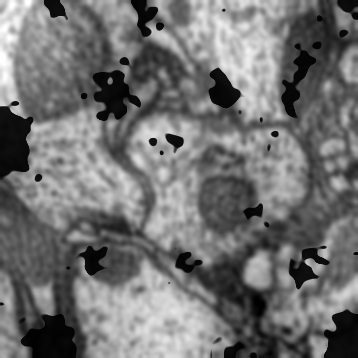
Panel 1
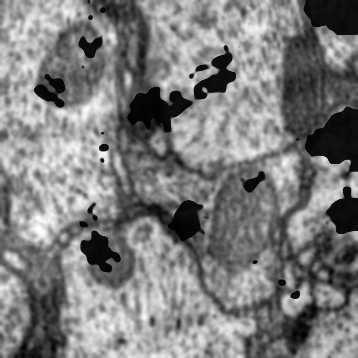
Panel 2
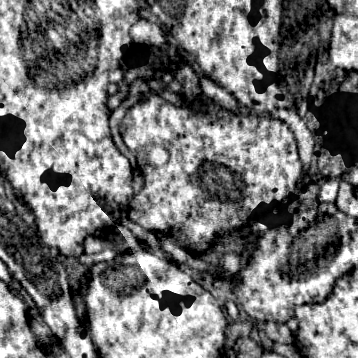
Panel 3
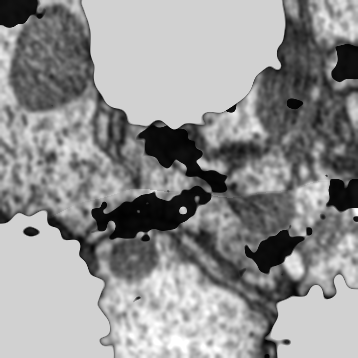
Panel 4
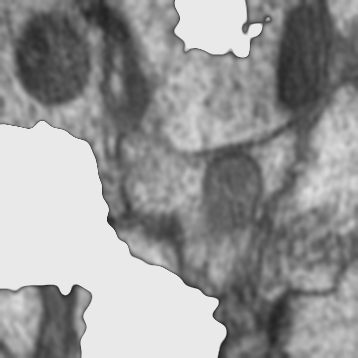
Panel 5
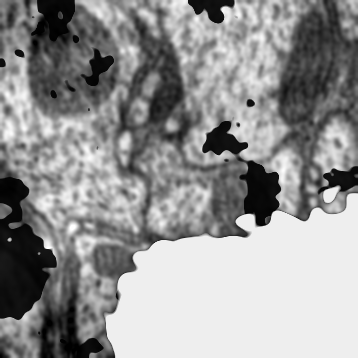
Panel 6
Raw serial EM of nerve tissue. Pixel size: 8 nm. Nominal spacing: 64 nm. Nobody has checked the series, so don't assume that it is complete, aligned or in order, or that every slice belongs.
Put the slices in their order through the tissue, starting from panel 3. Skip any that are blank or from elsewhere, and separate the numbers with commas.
3, 1, 4, 6, 5, 2

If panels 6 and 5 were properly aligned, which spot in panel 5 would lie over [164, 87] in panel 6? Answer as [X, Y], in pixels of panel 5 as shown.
[136, 72]

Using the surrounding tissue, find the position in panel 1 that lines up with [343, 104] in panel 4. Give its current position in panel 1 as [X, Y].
[355, 96]

